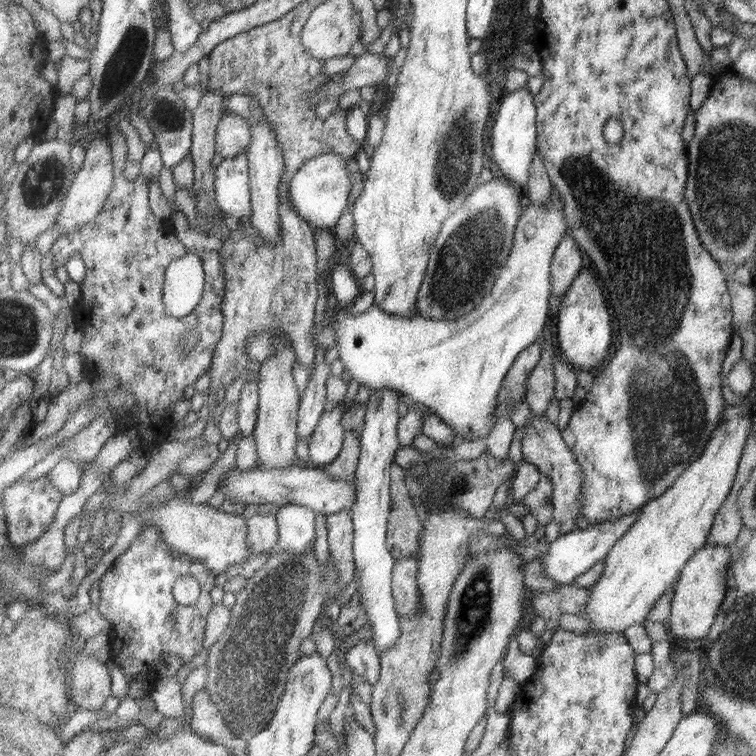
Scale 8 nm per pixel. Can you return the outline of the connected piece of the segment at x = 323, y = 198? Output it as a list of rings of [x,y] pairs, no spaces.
[[[321,154],[309,159],[291,179],[289,200],[293,202],[293,208],[297,208],[296,212],[313,228],[333,230],[343,212],[352,206],[347,204],[353,188],[347,171],[348,161],[341,154]]]

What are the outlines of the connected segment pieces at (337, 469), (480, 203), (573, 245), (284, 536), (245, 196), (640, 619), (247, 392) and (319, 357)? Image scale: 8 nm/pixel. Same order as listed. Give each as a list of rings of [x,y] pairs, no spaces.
[[[349,430],[345,434],[345,442],[339,457],[329,463],[325,470],[337,480],[353,480],[356,476],[358,462],[361,454],[360,433]]]
[[[505,177],[505,180],[501,180],[501,178],[495,178],[488,183],[480,183],[475,187],[475,190],[468,196],[468,199],[464,202],[463,206],[457,210],[457,220],[459,220],[459,224],[457,226],[445,226],[445,232],[441,232],[440,236],[435,242],[435,246],[433,246],[433,254],[430,259],[430,264],[428,267],[428,272],[425,278],[425,284],[421,288],[421,292],[419,292],[419,302],[417,302],[417,306],[419,306],[419,314],[422,317],[427,319],[435,319],[435,320],[457,320],[461,317],[467,316],[467,314],[471,313],[471,311],[480,307],[482,303],[484,303],[485,296],[490,295],[493,291],[493,286],[496,283],[497,274],[499,274],[500,269],[505,267],[505,264],[508,263],[508,257],[512,253],[513,246],[515,244],[515,232],[517,226],[520,225],[520,218],[523,215],[523,206],[521,206],[521,202],[519,202],[519,192],[521,189],[517,187],[517,184],[513,184],[511,180]]]
[[[564,236],[555,252],[552,263],[552,295],[565,295],[580,276],[583,267],[583,252],[573,236]]]
[[[297,504],[285,505],[274,512],[280,530],[279,549],[293,554],[312,551],[317,540],[317,513]]]
[[[248,152],[224,161],[216,168],[216,201],[226,217],[252,217],[252,180]]]
[[[745,399],[743,404],[729,406],[725,410],[723,424],[713,432],[712,440],[705,446],[703,455],[685,470],[684,474],[676,480],[666,494],[659,499],[648,503],[642,510],[641,519],[623,535],[623,538],[615,544],[605,557],[605,573],[601,575],[601,580],[593,585],[587,609],[583,617],[588,617],[591,634],[611,634],[611,632],[624,632],[633,625],[643,625],[649,618],[655,602],[665,594],[673,584],[680,578],[681,571],[687,563],[697,554],[701,548],[709,542],[715,519],[718,512],[727,503],[733,482],[737,476],[737,468],[741,464],[741,454],[743,448],[747,446],[747,436],[751,432],[751,414],[749,400]]]
[[[253,380],[244,383],[239,402],[238,422],[240,434],[251,436],[256,430],[260,410],[260,382]]]
[[[317,346],[316,352],[316,370],[310,376],[310,382],[307,384],[305,394],[300,402],[300,418],[298,420],[298,434],[301,440],[311,438],[317,428],[319,421],[325,410],[327,410],[327,388],[325,382],[327,377],[331,376],[330,366],[325,362],[325,351],[321,346]]]

